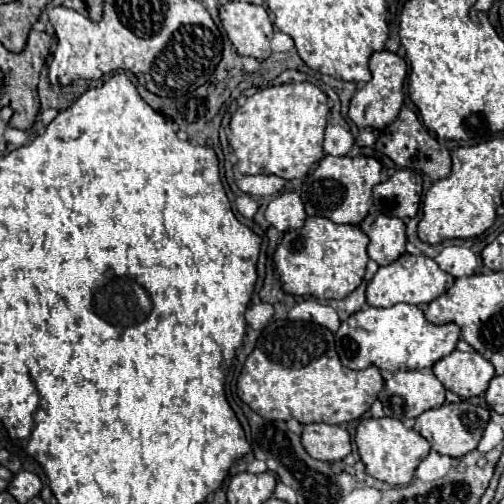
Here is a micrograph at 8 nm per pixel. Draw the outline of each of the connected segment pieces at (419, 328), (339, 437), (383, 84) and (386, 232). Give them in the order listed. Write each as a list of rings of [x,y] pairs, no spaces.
[[[394,304],[390,308],[368,306],[342,322],[336,332],[336,352],[346,368],[362,370],[376,366],[380,370],[398,372],[398,368],[432,368],[434,362],[448,356],[460,340],[456,324],[430,324],[422,310],[412,304]]]
[[[306,424],[302,432],[302,446],[304,450],[324,462],[336,462],[350,454],[350,434],[332,424]]]
[[[388,50],[374,52],[370,56],[370,72],[372,80],[366,82],[364,88],[356,90],[356,94],[350,100],[348,108],[348,118],[362,130],[362,128],[386,128],[392,124],[402,108],[404,102],[404,78],[406,78],[406,62]]]
[[[370,212],[362,224],[362,232],[370,238],[368,256],[386,266],[406,252],[406,226],[400,218],[390,218],[380,212]]]

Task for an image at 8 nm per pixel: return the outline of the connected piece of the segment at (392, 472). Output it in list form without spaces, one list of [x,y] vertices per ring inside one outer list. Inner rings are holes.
[[[362,418],[358,428],[356,428],[356,436],[354,442],[358,446],[358,454],[366,466],[366,472],[372,478],[378,478],[386,484],[392,486],[400,486],[400,484],[410,484],[410,480],[414,478],[414,470],[416,466],[428,456],[430,452],[430,444],[426,438],[422,438],[416,430],[406,428],[400,420],[396,418]]]

